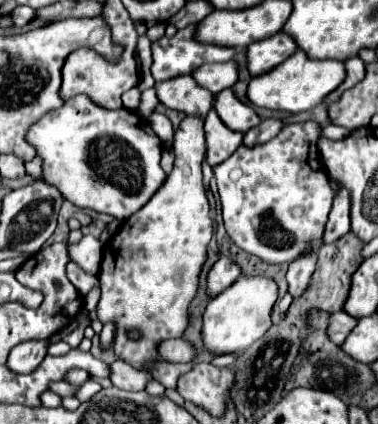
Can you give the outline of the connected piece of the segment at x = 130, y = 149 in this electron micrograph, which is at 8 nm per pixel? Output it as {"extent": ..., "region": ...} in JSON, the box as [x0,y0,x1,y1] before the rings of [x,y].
{"extent":[28,95,166,221],"region":[[[86,95],[68,99],[60,109],[46,113],[28,133],[28,141],[36,147],[38,155],[44,159],[44,177],[60,189],[64,199],[78,205],[106,205],[106,207],[80,207],[94,209],[98,213],[112,215],[118,221],[128,219],[132,213],[142,209],[150,197],[166,181],[166,173],[160,167],[162,141],[152,131],[150,123],[140,119],[128,109],[104,109],[94,105]]]}

